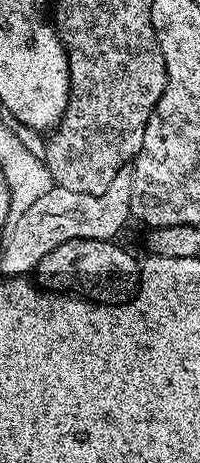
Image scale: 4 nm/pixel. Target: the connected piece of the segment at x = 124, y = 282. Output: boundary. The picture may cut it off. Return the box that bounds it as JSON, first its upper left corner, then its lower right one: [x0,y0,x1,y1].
[33,239,140,303]

